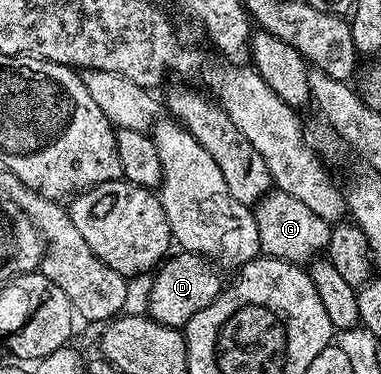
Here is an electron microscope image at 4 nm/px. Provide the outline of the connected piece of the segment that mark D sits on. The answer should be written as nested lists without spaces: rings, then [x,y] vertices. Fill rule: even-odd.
[[[178,251],[167,256],[152,277],[154,286],[150,292],[149,316],[162,325],[185,327],[196,311],[208,307],[208,303],[215,301],[222,292],[224,281],[218,278],[217,272],[219,270],[201,253]]]

